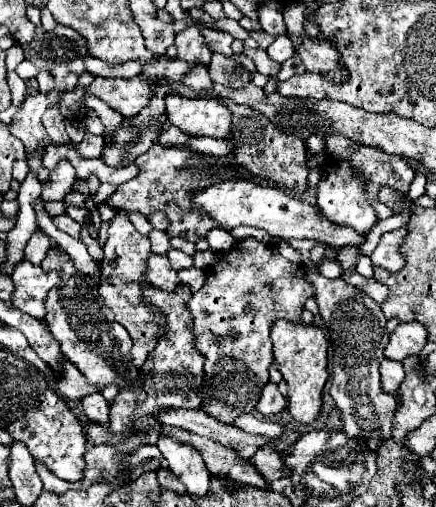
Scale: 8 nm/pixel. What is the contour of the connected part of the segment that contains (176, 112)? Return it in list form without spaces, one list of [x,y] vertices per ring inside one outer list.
[[[178,94],[166,96],[168,122],[188,136],[232,138],[232,114],[216,100],[190,100]]]

